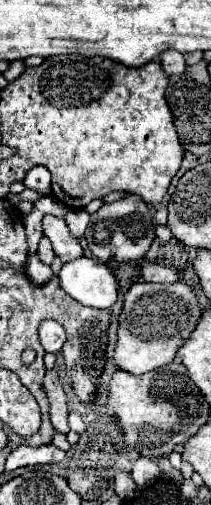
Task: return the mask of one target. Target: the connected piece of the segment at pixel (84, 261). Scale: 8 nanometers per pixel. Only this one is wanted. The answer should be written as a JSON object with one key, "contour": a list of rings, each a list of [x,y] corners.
{"contour":[[[81,257],[69,261],[59,271],[61,287],[67,295],[81,305],[97,307],[97,309],[111,309],[117,301],[117,279],[107,267],[93,257]]]}

